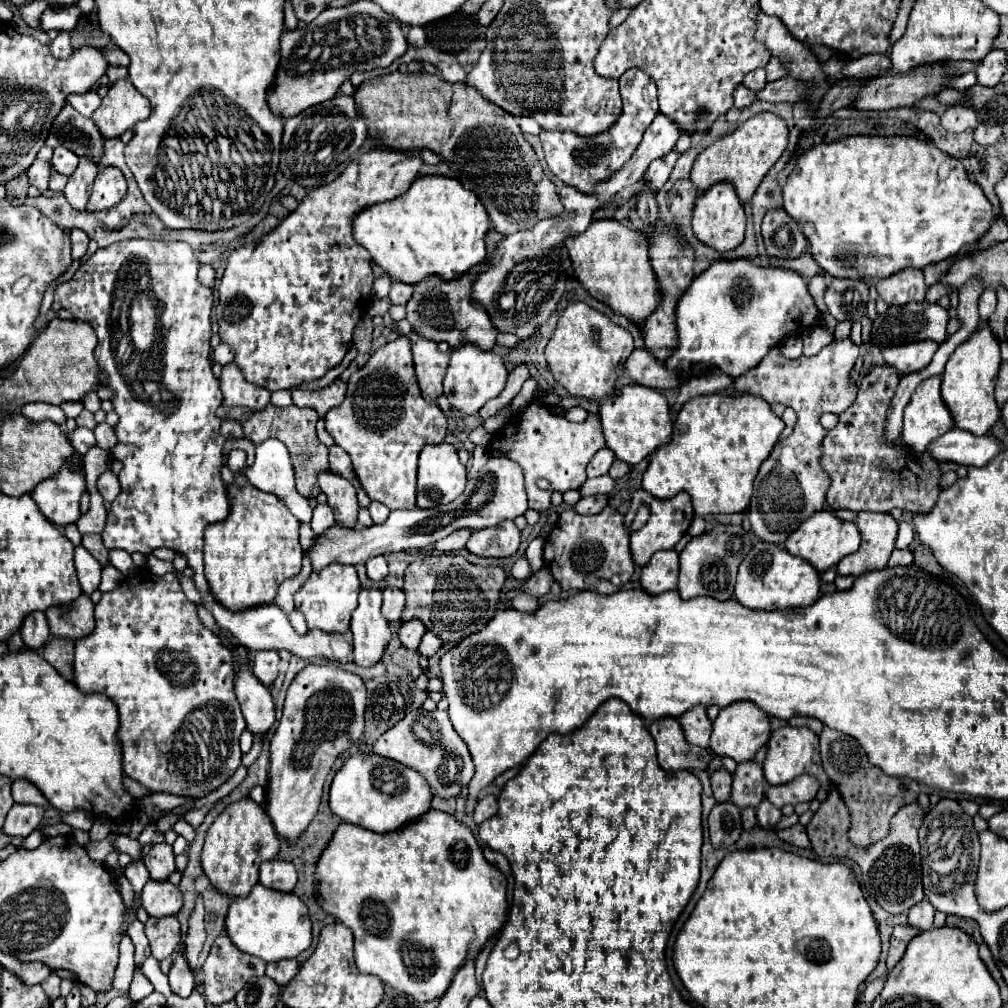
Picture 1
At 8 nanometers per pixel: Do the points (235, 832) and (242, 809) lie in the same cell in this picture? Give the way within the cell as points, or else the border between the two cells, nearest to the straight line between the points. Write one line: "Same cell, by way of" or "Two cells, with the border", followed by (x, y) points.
Same cell, by way of (233, 831)

